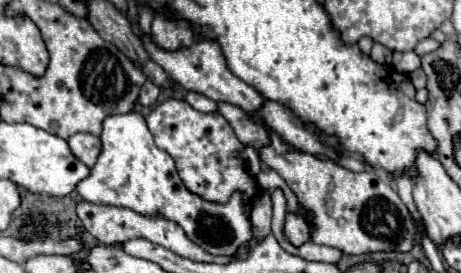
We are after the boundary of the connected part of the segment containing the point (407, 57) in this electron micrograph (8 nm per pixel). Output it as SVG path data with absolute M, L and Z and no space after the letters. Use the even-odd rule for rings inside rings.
M394 52L392 68L402 74L410 74L420 68L420 56L414 52Z

